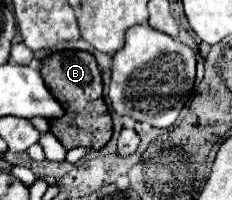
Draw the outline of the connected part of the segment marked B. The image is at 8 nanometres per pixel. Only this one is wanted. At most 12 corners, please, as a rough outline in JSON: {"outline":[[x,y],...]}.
{"outline":[[52,52],[40,74],[62,106],[50,132],[102,148],[112,120],[96,58]]}

